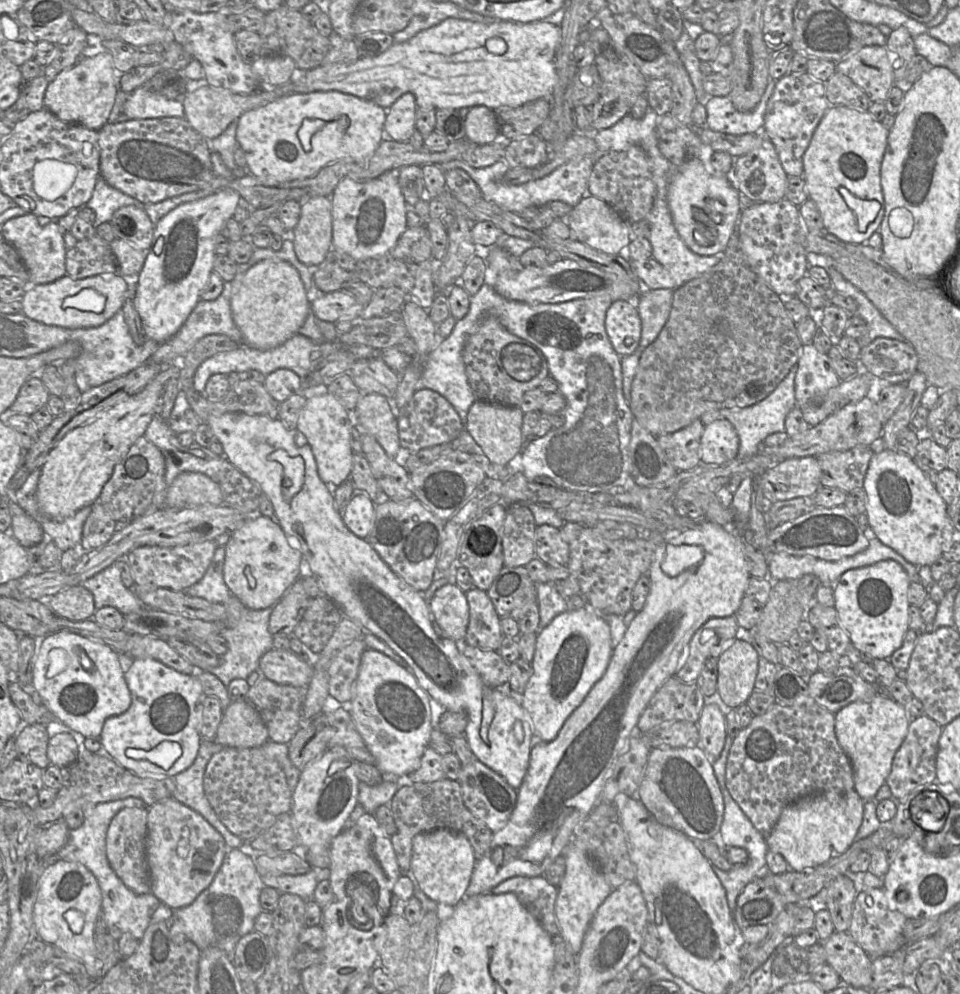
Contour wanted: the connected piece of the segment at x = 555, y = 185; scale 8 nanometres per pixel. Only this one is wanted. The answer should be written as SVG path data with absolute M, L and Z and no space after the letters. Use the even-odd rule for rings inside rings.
M587 155L559 166L540 179L531 180L520 185L509 185L503 181L506 172L510 169L504 158L484 168L471 167L461 159L444 162L438 166L443 171L456 168L464 170L478 185L485 200L491 201L505 210L519 213L528 207L543 206L552 201L562 201L572 207L576 206L588 190L588 179L593 164L593 156Z

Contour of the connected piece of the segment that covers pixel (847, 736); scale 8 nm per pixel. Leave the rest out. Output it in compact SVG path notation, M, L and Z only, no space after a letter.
M880 695L852 702L835 714L836 738L851 762L854 789L864 801L872 800L886 783L894 755L907 735L908 726L903 706Z

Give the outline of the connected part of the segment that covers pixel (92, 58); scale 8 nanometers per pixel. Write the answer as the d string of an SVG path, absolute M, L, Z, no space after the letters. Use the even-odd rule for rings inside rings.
M103 47L96 48L96 50L90 50L90 55L85 55L75 65L60 72L54 80L49 82L44 95L45 108L57 118L66 123L79 124L94 131L98 131L108 122L119 89L119 74L114 67L110 52Z

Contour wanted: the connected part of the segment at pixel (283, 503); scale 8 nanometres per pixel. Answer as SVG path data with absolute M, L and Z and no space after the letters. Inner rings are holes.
M225 413L210 416L206 423L221 443L223 456L256 482L262 494L269 498L287 539L293 536L299 541L305 569L316 576L321 592L339 606L343 616L356 621L364 632L374 634L402 657L419 686L438 706L448 710L464 710L468 722L463 736L474 756L500 774L510 786L518 789L526 775L531 749L535 744L530 717L520 704L518 696L511 696L495 687L487 686L460 651L460 644L436 632L429 601L424 594L416 591L394 573L367 539L359 538L346 527L341 514L335 509L332 488L318 475L314 454L305 436L295 427L285 425L278 417L271 419L261 415Z

